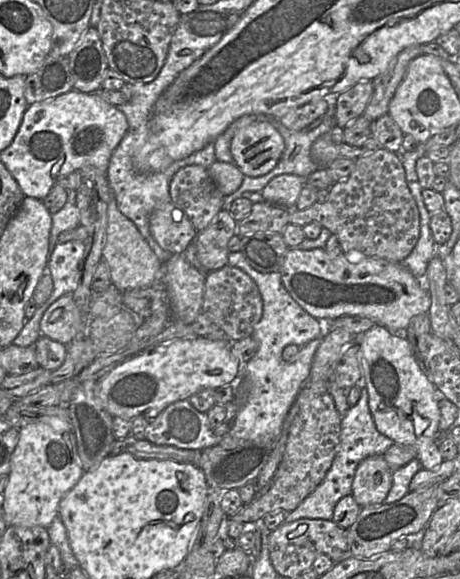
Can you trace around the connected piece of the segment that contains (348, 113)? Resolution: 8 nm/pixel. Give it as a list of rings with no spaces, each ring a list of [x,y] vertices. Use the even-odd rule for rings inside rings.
[[[361,81],[336,97],[336,125],[344,128],[361,116],[373,93],[372,81]]]

